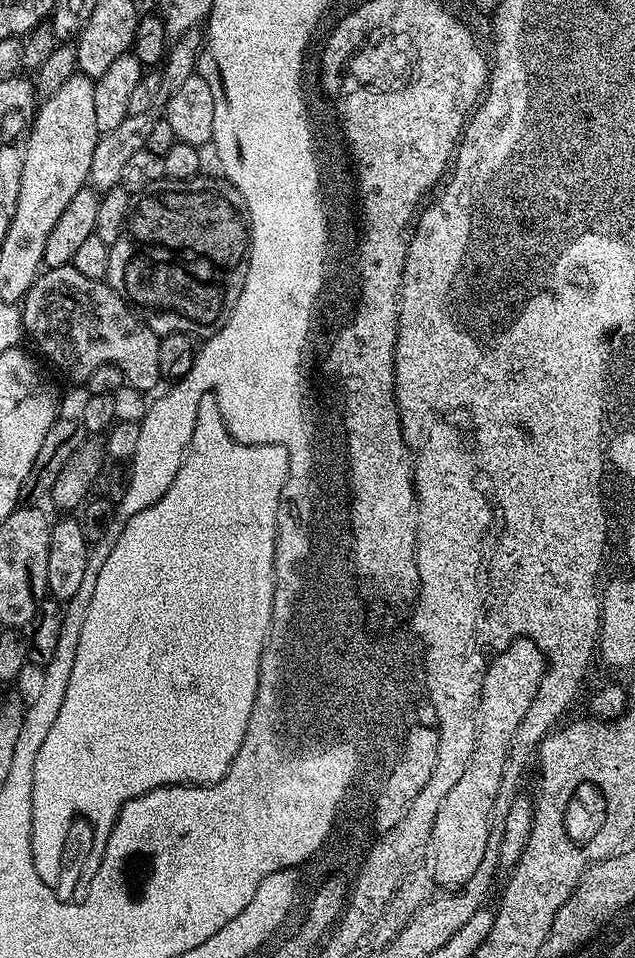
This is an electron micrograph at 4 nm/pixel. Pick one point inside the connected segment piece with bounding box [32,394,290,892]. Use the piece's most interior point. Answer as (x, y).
(164, 682)

